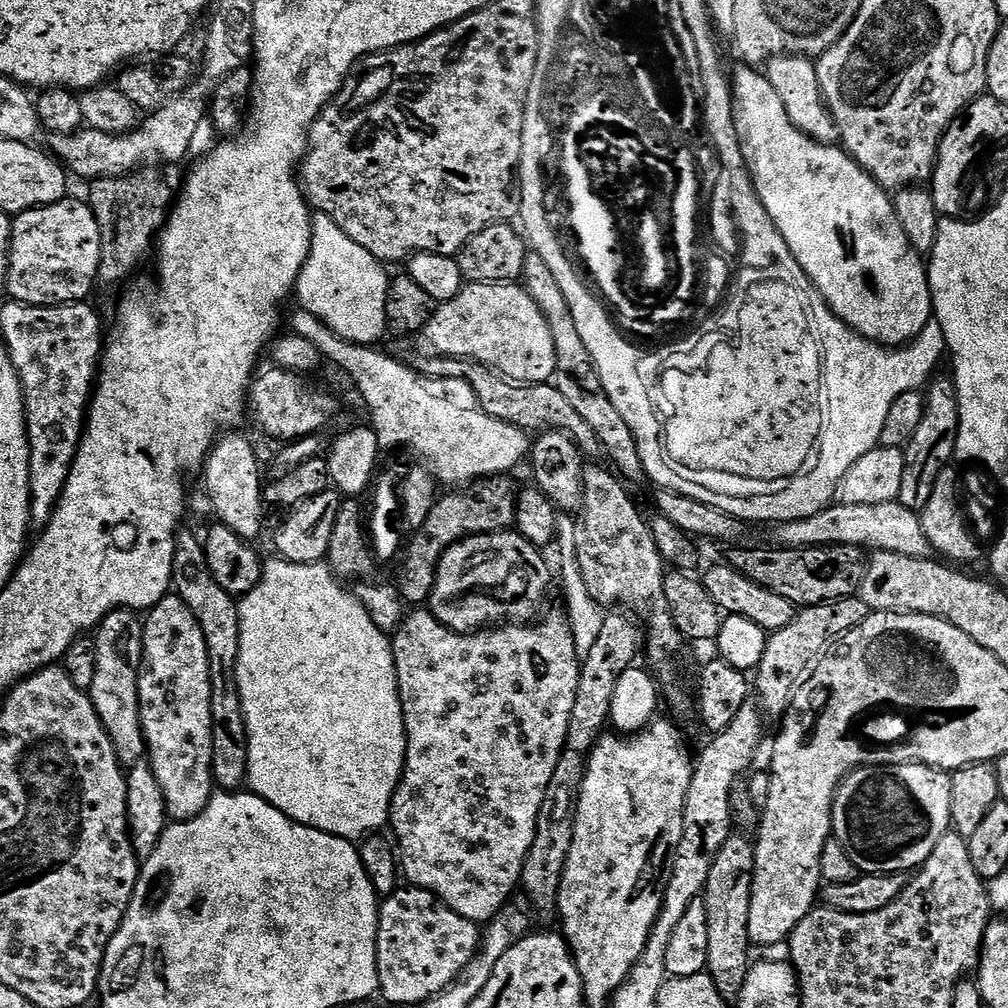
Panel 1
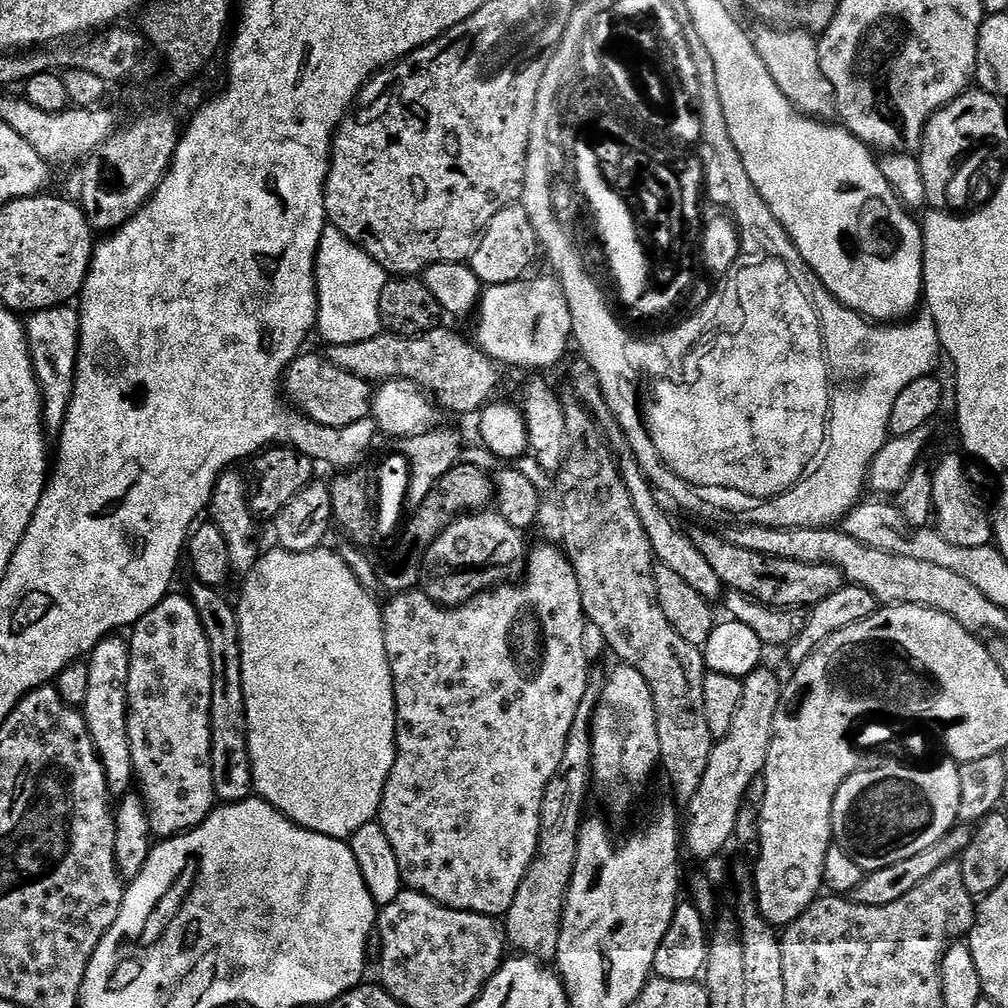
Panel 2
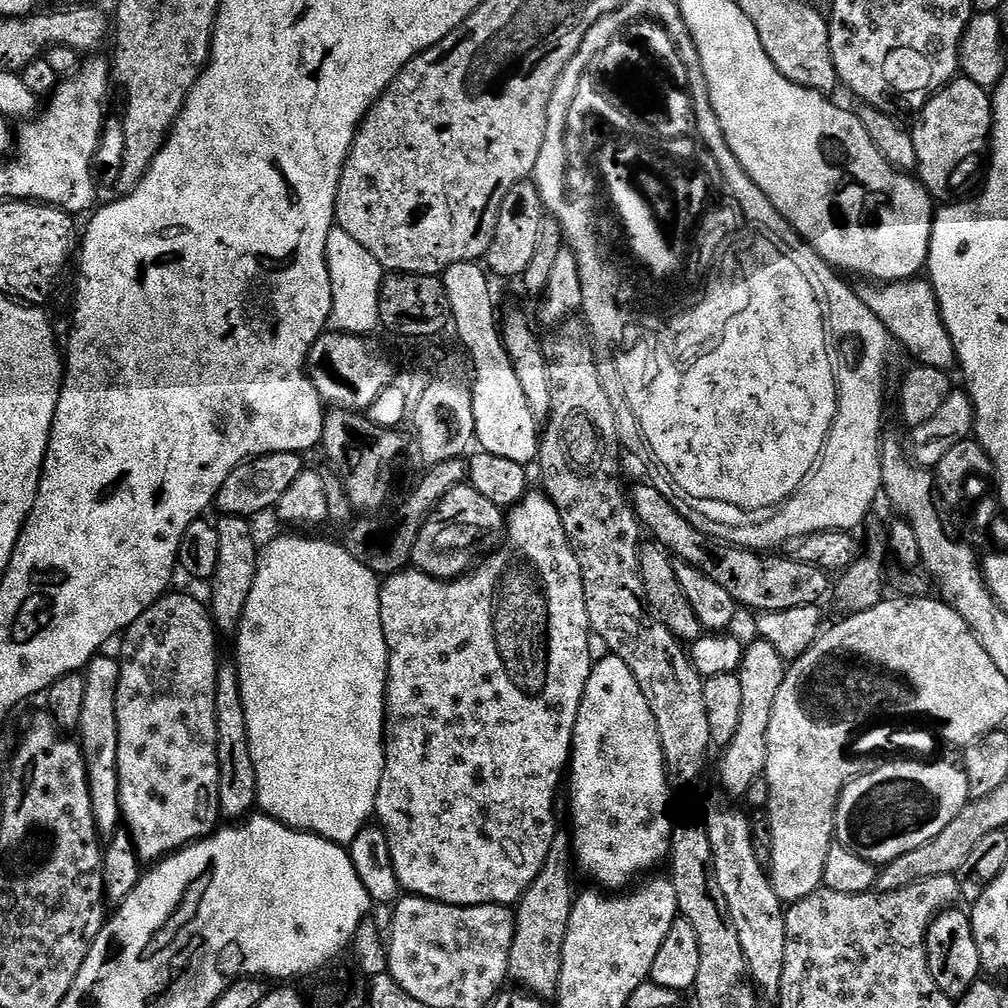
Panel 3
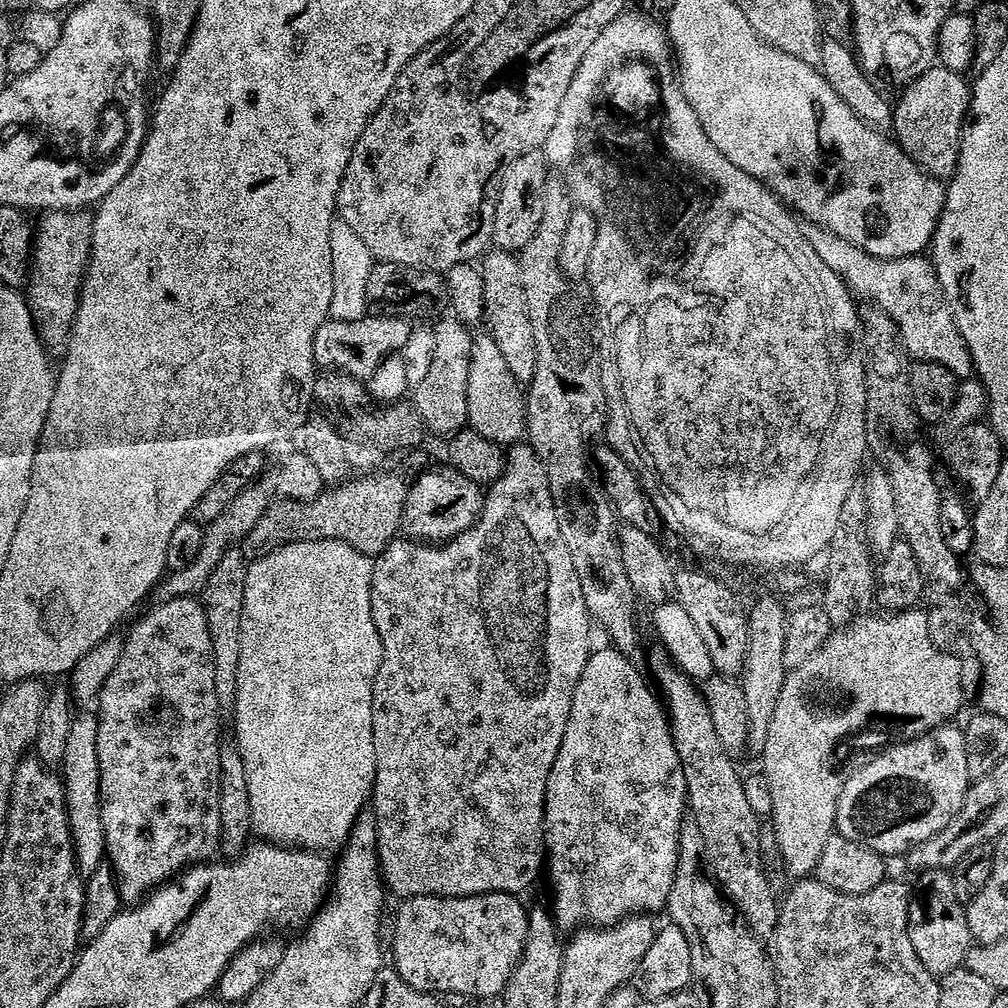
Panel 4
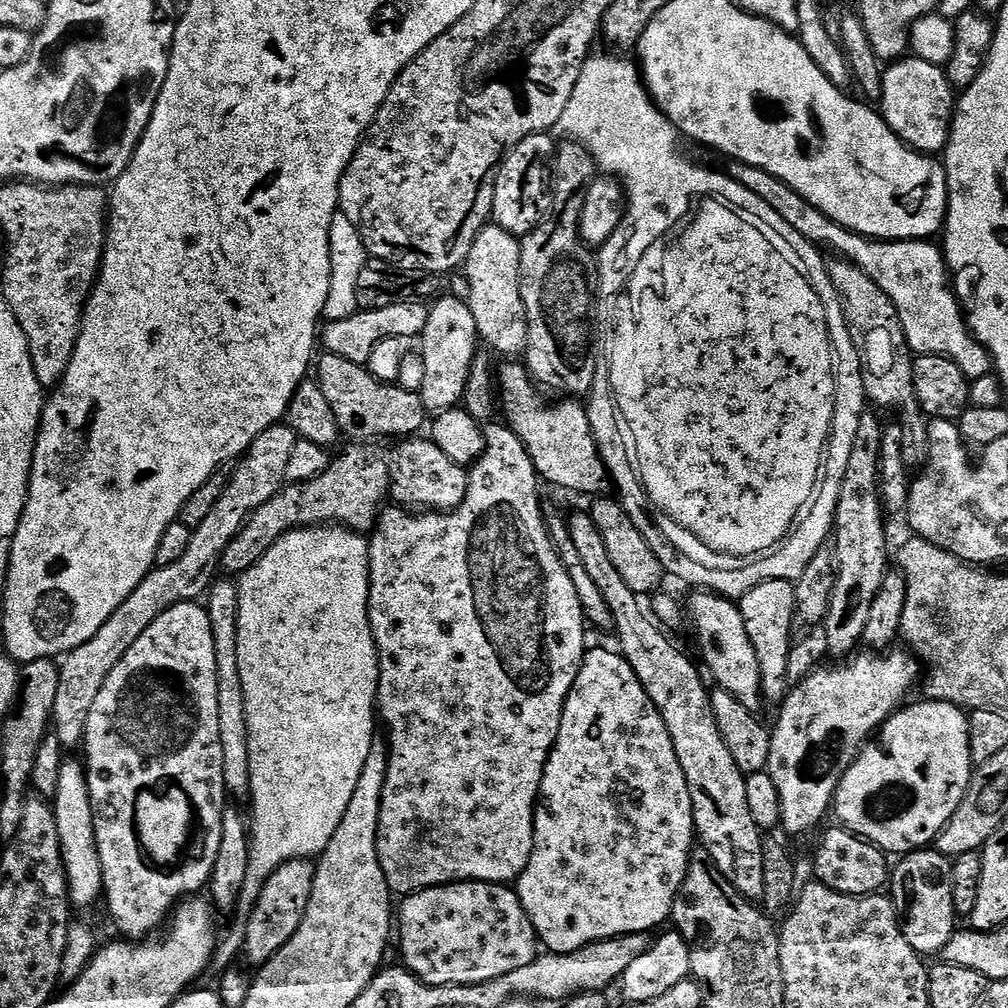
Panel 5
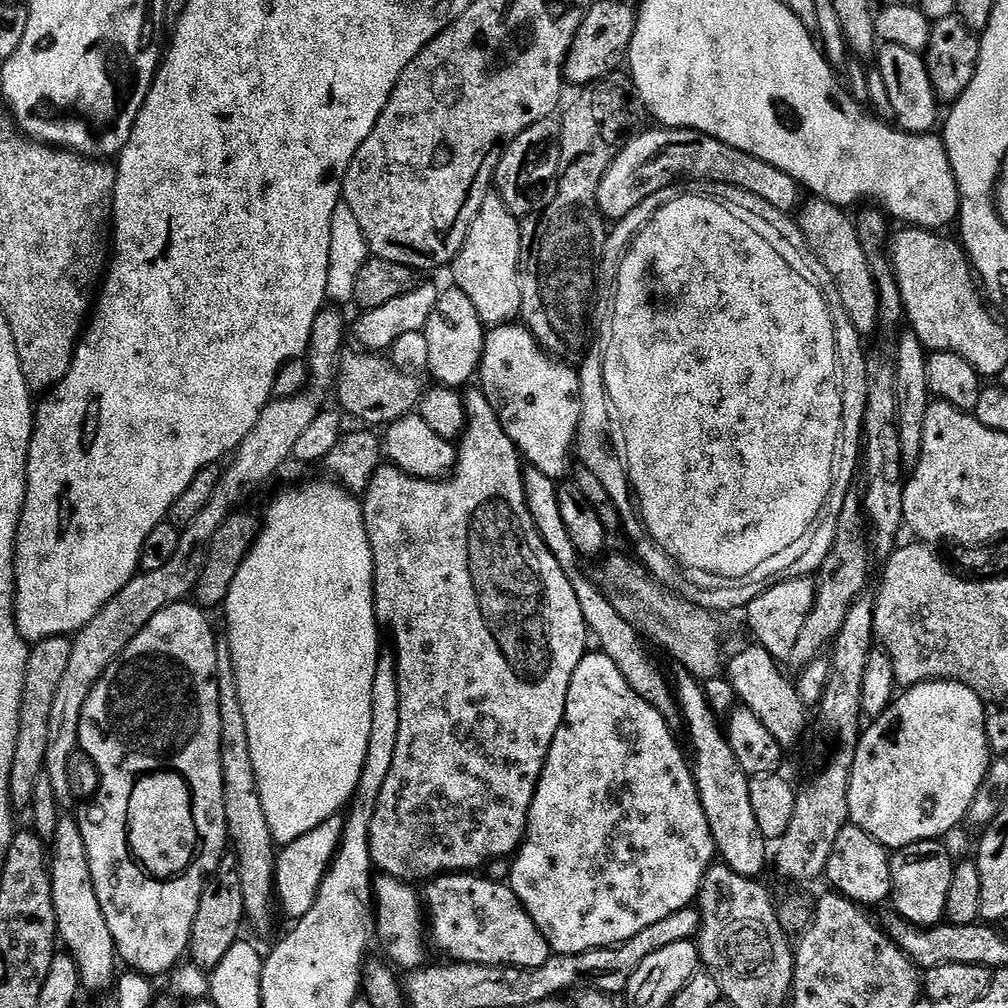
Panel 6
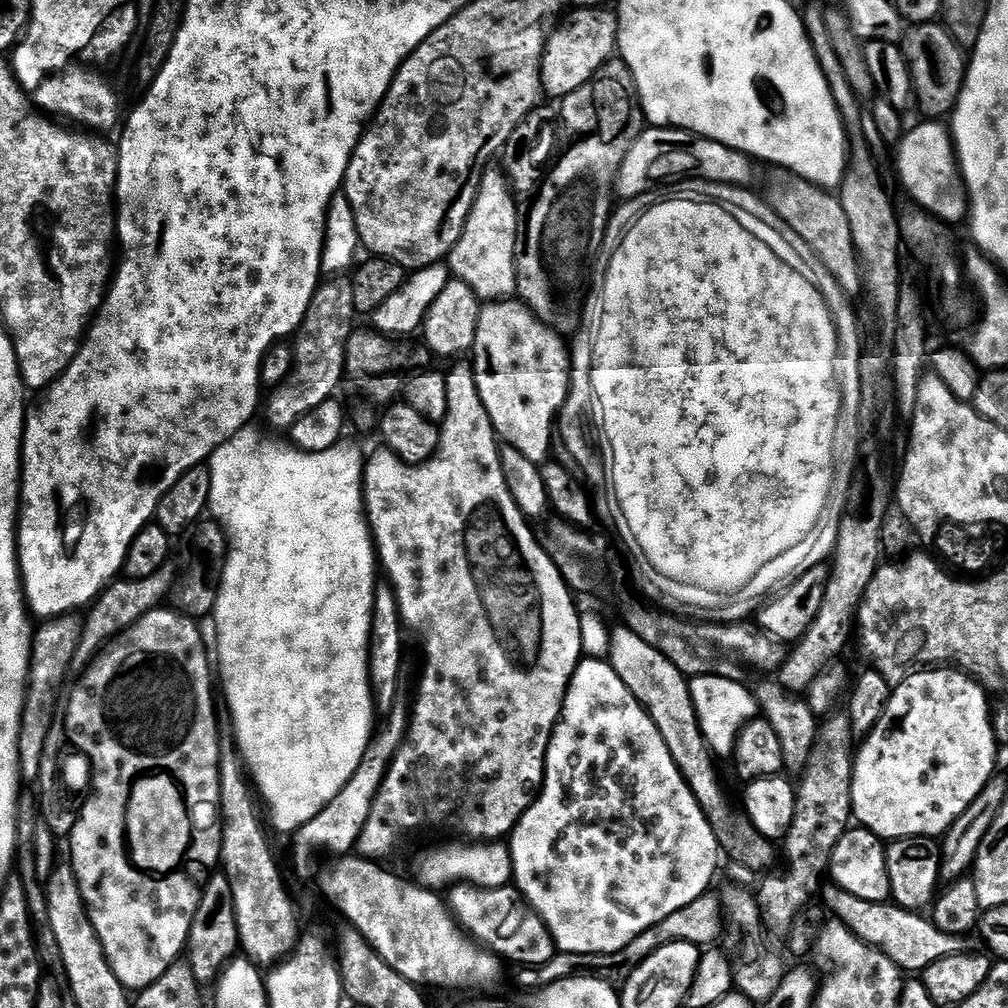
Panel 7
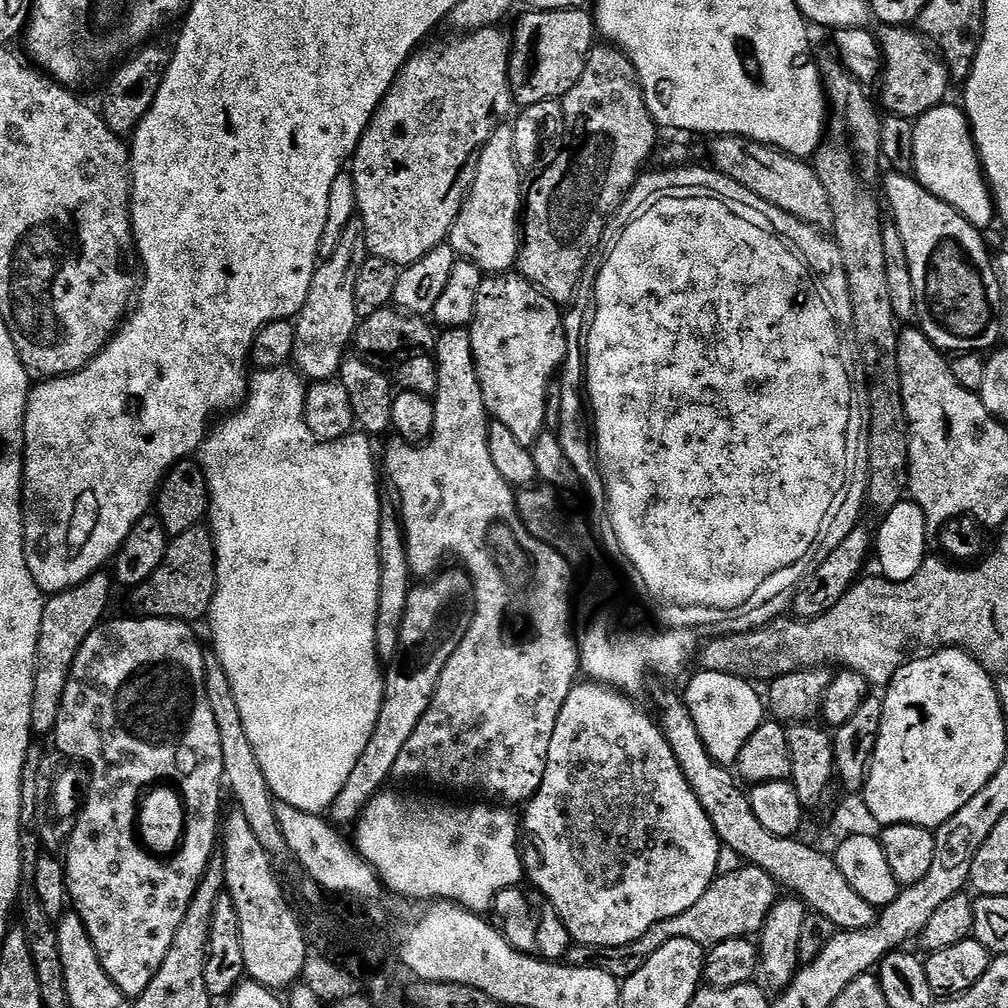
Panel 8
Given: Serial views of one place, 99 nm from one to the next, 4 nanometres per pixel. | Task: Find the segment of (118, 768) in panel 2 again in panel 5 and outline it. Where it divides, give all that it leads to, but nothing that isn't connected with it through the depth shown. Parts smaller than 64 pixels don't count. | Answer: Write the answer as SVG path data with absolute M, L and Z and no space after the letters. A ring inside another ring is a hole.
M65 759L62 774L58 774L58 790L50 800L54 822L58 828L58 846L61 850L64 877L68 887L68 903L73 909L88 908L104 895L102 858L98 858L88 773L85 765L79 759L77 760Z

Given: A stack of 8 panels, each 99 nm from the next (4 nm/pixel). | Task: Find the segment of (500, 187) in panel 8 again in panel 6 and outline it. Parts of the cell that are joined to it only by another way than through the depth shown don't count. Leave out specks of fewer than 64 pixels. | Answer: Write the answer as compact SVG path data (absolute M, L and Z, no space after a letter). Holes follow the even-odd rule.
M485 195L474 222L468 227L466 242L450 265L451 283L460 288L470 302L474 302L474 310L478 310L478 318L482 318L485 326L506 324L520 316L520 224L500 195Z

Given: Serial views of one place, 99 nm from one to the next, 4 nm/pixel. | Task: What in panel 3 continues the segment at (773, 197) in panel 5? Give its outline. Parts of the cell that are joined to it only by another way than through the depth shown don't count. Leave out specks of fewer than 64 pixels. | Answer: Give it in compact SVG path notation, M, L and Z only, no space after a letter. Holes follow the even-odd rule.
M924 278L910 280L893 280L883 286L864 286L860 288L859 296L862 302L886 326L889 336L897 345L901 344L917 365L925 364L931 368L952 370L957 367L954 342L942 322L940 307L931 283Z

